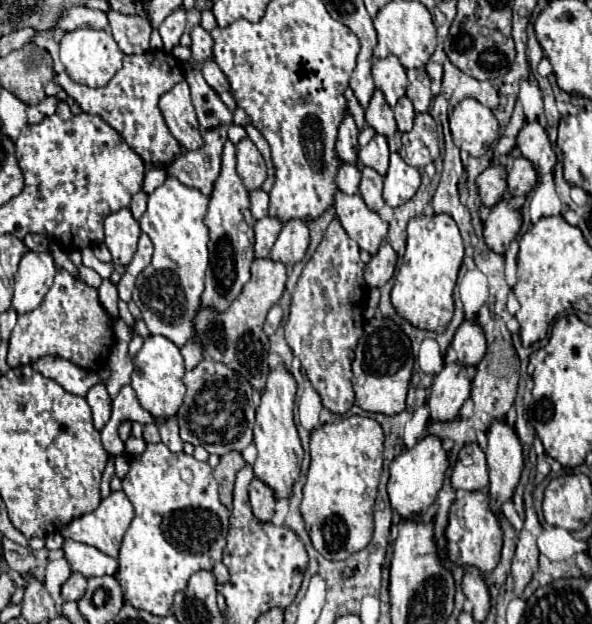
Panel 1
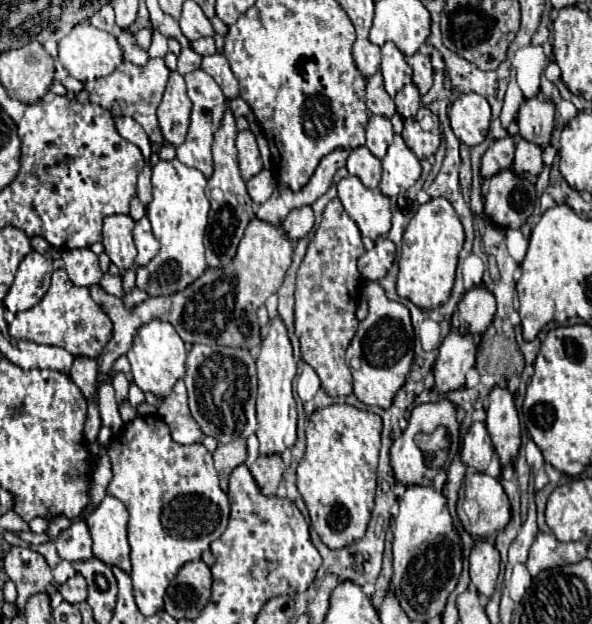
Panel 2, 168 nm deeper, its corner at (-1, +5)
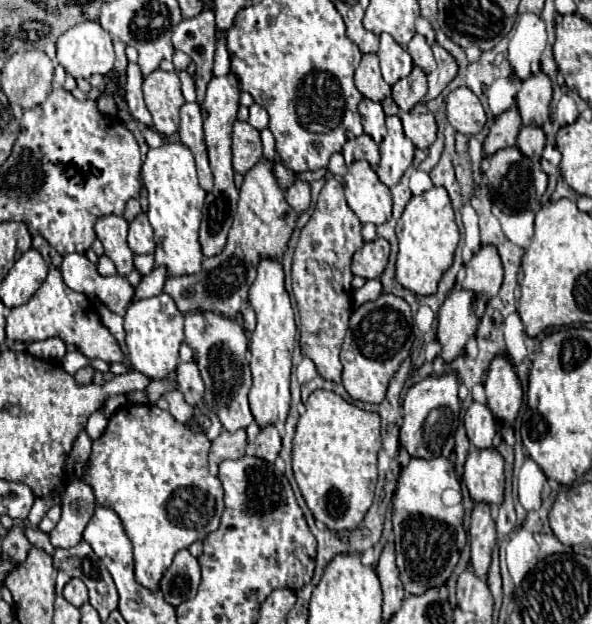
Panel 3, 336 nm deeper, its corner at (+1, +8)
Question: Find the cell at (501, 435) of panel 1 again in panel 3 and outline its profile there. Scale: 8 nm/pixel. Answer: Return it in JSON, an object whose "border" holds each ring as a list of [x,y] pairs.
{"border":[[[496,355],[488,367],[484,381],[488,407],[496,419],[510,425],[522,405],[522,385],[512,361],[506,355]]]}

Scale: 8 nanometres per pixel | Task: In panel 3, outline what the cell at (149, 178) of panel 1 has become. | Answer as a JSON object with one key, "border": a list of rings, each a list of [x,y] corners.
{"border":[[[140,213],[128,229],[128,247],[134,253],[154,253],[154,233],[150,227],[150,221],[146,217],[146,213]]]}

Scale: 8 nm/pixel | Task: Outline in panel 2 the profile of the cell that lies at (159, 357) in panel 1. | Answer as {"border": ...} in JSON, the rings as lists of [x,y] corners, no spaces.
{"border":[[[152,320],[144,324],[138,334],[134,336],[132,348],[128,350],[128,360],[132,364],[132,378],[134,384],[144,392],[144,394],[154,394],[158,400],[164,400],[170,392],[172,386],[184,378],[186,374],[186,348],[182,338],[176,334],[176,330],[168,322]]]}

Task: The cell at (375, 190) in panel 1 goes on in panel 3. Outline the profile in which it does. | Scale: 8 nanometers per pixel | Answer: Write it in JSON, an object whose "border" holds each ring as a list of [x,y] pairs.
{"border":[[[366,133],[346,141],[344,147],[342,147],[342,155],[346,159],[346,165],[350,165],[358,159],[366,159],[372,167],[376,167],[378,161],[380,161],[378,143],[374,143],[374,139],[370,139],[370,135],[366,135]]]}

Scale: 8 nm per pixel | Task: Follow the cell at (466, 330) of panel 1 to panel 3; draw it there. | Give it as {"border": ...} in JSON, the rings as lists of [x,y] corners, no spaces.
{"border":[[[482,245],[466,263],[466,279],[462,289],[474,291],[480,299],[490,301],[502,285],[502,261],[494,245]]]}

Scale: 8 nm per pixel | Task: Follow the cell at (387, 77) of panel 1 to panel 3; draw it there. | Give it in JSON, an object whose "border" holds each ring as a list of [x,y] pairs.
{"border":[[[388,33],[380,35],[378,57],[380,57],[380,67],[382,67],[382,77],[388,85],[394,85],[398,79],[410,75],[414,67],[410,53],[402,45],[398,45]]]}

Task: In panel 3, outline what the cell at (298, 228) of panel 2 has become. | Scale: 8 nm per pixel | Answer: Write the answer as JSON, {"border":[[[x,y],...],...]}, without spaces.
{"border":[[[292,183],[286,191],[286,201],[292,205],[296,213],[302,213],[310,207],[310,185],[308,183]]]}

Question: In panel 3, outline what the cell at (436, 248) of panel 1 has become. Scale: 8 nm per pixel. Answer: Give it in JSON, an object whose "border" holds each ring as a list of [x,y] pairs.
{"border":[[[432,187],[422,195],[414,195],[396,223],[396,237],[400,247],[396,261],[396,281],[412,293],[434,295],[440,277],[452,265],[458,245],[458,225],[454,221],[452,203],[446,189]]]}

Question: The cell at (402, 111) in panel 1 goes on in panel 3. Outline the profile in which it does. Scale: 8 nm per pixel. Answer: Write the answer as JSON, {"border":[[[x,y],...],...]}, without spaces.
{"border":[[[414,67],[408,77],[392,85],[392,97],[400,107],[400,111],[410,111],[416,103],[424,99],[426,91],[428,91],[426,73],[420,67]]]}

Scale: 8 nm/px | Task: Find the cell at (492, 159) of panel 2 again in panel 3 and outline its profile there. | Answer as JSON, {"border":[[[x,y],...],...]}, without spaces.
{"border":[[[512,107],[512,109],[504,111],[502,115],[496,117],[494,125],[490,127],[490,133],[484,141],[484,151],[486,153],[496,153],[498,149],[512,147],[516,143],[520,127],[522,127],[522,121],[520,121],[518,109]]]}

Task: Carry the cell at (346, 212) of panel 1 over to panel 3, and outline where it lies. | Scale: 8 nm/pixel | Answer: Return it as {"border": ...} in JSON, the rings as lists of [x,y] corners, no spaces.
{"border":[[[360,159],[360,161],[354,161],[352,165],[348,165],[348,173],[342,177],[342,183],[344,183],[348,207],[356,213],[360,223],[382,225],[384,221],[390,219],[390,215],[392,215],[392,195],[390,195],[390,189],[378,179],[378,175],[370,167],[370,163]]]}

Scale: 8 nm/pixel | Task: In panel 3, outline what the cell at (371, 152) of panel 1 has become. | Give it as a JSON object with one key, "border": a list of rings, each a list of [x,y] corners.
{"border":[[[362,99],[358,105],[358,111],[361,115],[364,133],[368,133],[376,143],[380,143],[386,135],[386,125],[384,125],[384,110],[381,103]]]}

